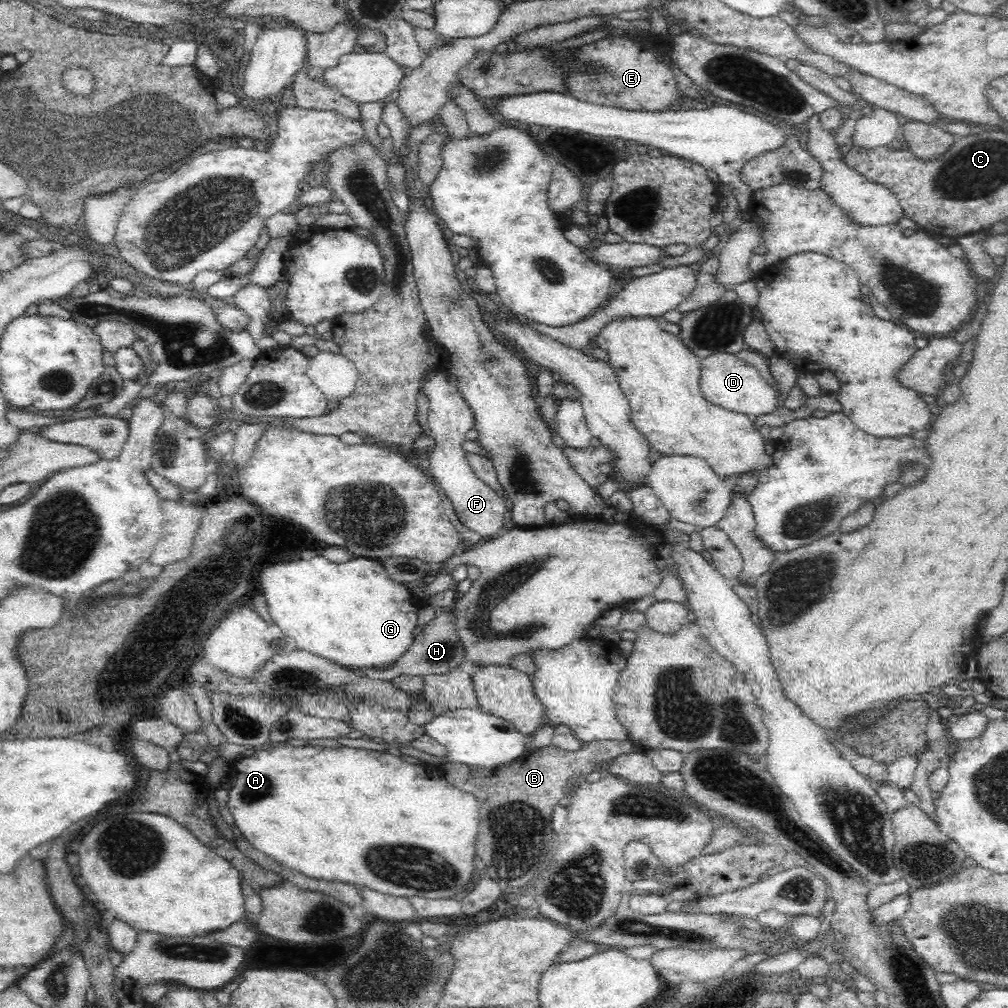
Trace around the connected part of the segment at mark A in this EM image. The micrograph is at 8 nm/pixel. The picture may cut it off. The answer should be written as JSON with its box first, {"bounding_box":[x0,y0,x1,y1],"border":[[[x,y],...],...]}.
{"bounding_box":[227,743,479,899],"border":[[[290,743],[284,747],[272,747],[264,750],[256,750],[253,755],[237,759],[231,762],[230,775],[233,777],[233,785],[228,790],[229,799],[227,807],[231,812],[235,826],[244,836],[244,844],[260,854],[268,854],[276,858],[280,864],[298,870],[300,874],[308,878],[339,882],[366,887],[372,890],[389,894],[395,897],[421,896],[422,898],[439,899],[452,898],[459,894],[466,886],[472,886],[476,879],[474,858],[476,858],[476,841],[479,829],[479,802],[472,792],[464,794],[464,790],[454,788],[454,784],[442,780],[442,776],[434,776],[430,768],[422,767],[422,764],[410,764],[402,761],[400,757],[387,752],[380,752],[363,748],[340,747],[340,750],[326,750],[318,748],[318,745],[303,743]]]}

